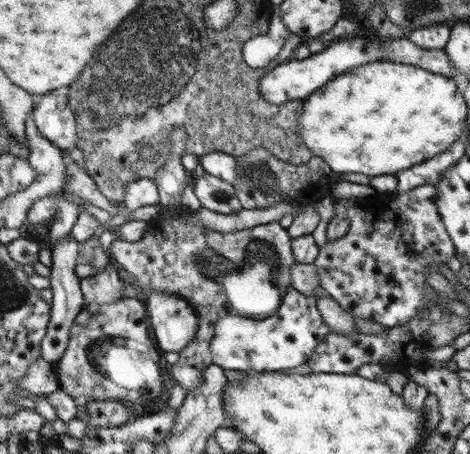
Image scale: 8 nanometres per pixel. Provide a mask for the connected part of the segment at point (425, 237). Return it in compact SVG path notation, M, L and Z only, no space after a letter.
M421 185L416 186L413 190L408 192L395 192L396 196L391 196L386 192L376 192L370 199L363 199L361 202L357 201L357 206L344 204L345 200L335 200L334 210L336 216L344 216L348 222L347 232L337 240L327 240L326 243L319 248L315 260L312 262L316 266L316 271L318 274L318 281L323 288L327 291L329 297L331 297L337 304L348 312L353 318L368 318L373 322L378 322L384 327L389 328L391 326L401 326L407 321L411 320L422 314L426 304L433 302L431 298L430 286L425 282L426 274L430 268L432 270L438 270L439 265L437 264L447 264L447 261L451 256L454 256L454 248L450 238L447 236L446 230L444 229L443 223L441 222L438 210L435 204L435 185Z

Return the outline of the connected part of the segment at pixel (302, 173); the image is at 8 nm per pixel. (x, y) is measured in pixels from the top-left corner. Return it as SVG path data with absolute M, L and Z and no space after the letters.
M258 145L258 148L252 148L248 154L237 156L235 160L238 177L233 187L241 208L269 208L273 204L293 201L301 206L314 205L331 193L332 170L319 157L312 156L307 163L293 166L277 160L266 148Z

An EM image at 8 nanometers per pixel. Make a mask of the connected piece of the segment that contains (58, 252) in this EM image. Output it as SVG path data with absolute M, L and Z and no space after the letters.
M70 236L53 244L51 249L51 266L49 279L50 291L52 292L51 304L49 304L49 318L46 333L40 342L40 357L53 365L57 364L65 350L68 341L68 332L73 324L76 314L85 303L83 293L78 285L79 279L75 277L73 268L76 265L76 256L79 254L80 244Z

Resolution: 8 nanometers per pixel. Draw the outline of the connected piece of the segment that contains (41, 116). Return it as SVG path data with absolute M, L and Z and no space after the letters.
M55 90L40 96L31 113L39 134L59 150L76 148L74 113L68 107L65 90Z

